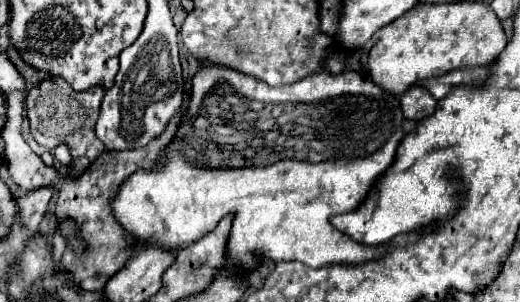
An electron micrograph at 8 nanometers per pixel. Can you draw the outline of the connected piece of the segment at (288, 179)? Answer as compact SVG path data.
M201 64L201 66L197 66L197 70L191 78L191 104L179 124L177 138L167 146L167 150L161 156L161 160L165 160L165 166L159 166L161 170L157 168L153 172L145 172L145 170L135 172L129 180L125 180L117 198L113 200L111 208L113 208L115 218L121 222L121 226L127 232L141 238L145 242L145 246L155 244L155 246L165 246L165 248L181 248L181 246L187 246L187 244L199 240L201 236L209 234L223 216L233 212L235 220L233 220L233 228L231 228L231 238L227 242L227 250L233 256L233 262L241 264L243 268L255 266L255 262L257 262L255 254L263 254L263 262L299 260L313 268L327 266L327 264L345 264L345 262L361 264L361 262L383 256L387 250L361 246L361 244L349 240L343 232L333 230L333 226L329 224L329 216L355 210L367 196L367 192L371 190L375 180L391 166L391 162L395 158L395 150L403 138L403 130L401 130L403 120L405 118L399 108L399 100L387 96L385 90L381 90L377 84L369 82L369 78L361 72L343 72L343 74L335 74L335 76L329 72L319 72L319 74L311 74L309 78L303 78L301 82L293 82L289 86L277 88L277 86L265 86L265 82L257 82L257 78L249 78L247 74L237 74L235 70L229 70L229 68Z

